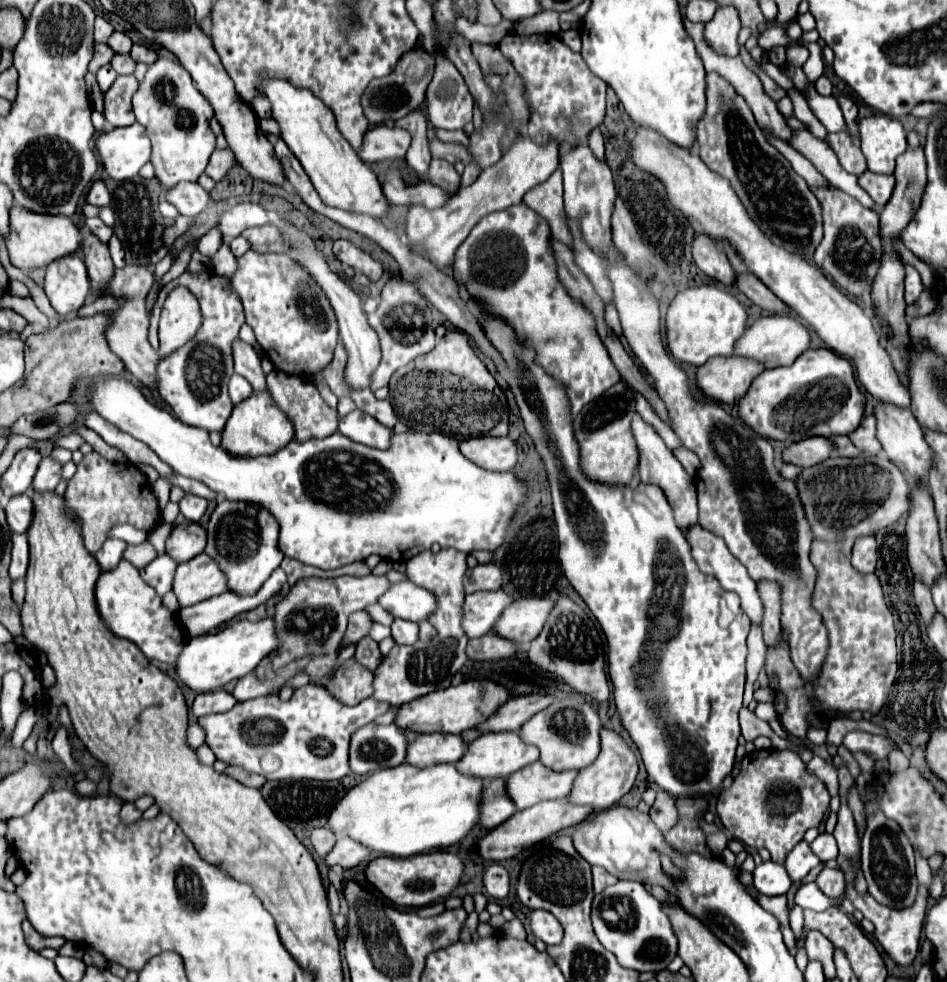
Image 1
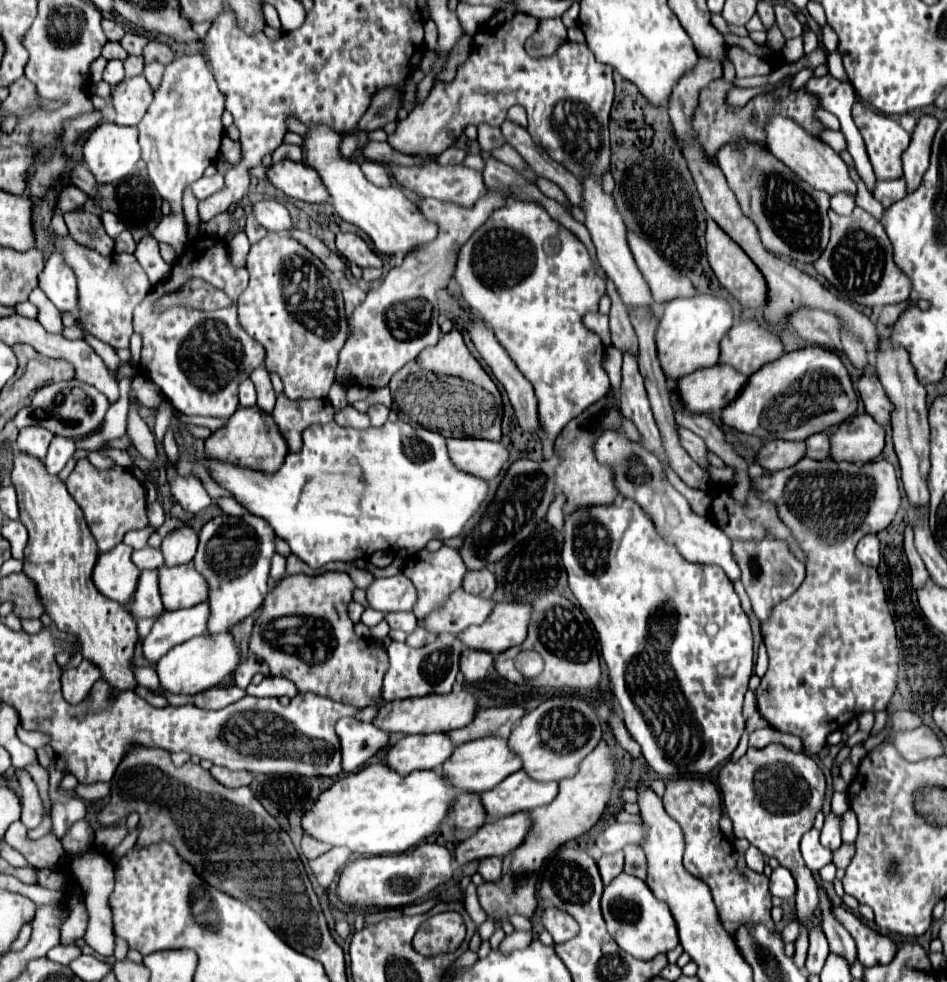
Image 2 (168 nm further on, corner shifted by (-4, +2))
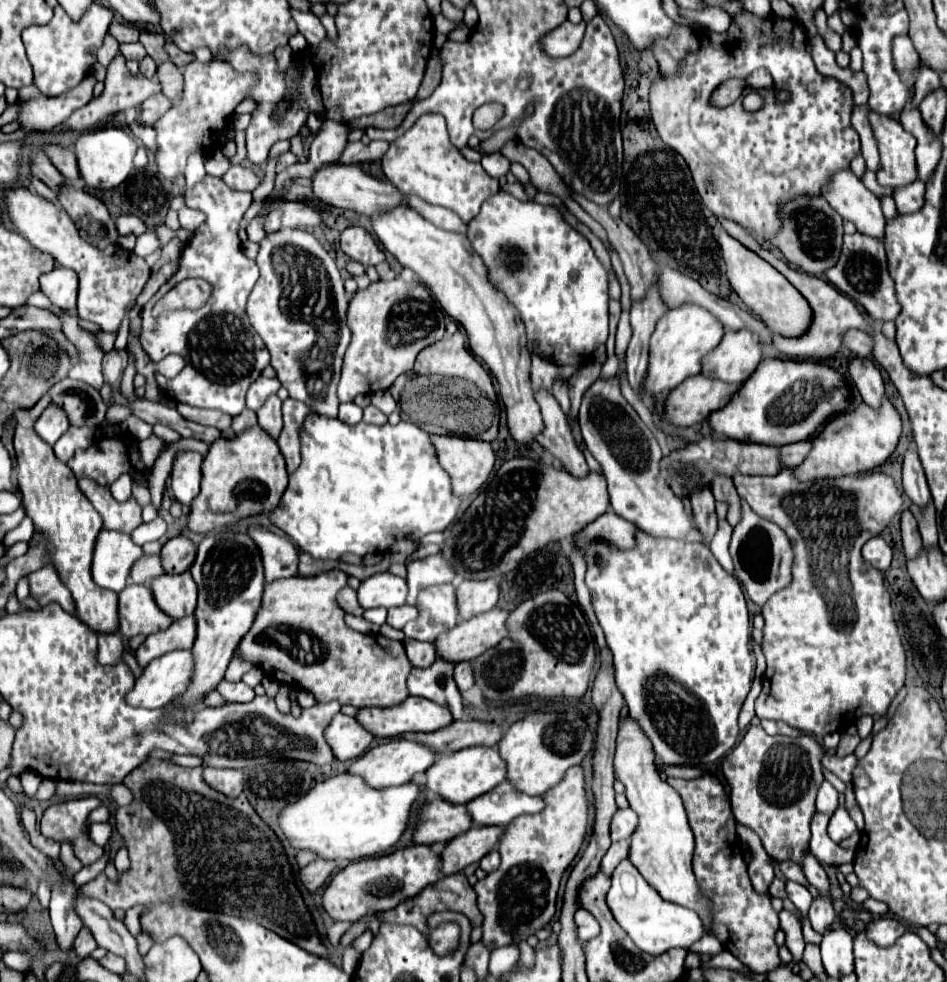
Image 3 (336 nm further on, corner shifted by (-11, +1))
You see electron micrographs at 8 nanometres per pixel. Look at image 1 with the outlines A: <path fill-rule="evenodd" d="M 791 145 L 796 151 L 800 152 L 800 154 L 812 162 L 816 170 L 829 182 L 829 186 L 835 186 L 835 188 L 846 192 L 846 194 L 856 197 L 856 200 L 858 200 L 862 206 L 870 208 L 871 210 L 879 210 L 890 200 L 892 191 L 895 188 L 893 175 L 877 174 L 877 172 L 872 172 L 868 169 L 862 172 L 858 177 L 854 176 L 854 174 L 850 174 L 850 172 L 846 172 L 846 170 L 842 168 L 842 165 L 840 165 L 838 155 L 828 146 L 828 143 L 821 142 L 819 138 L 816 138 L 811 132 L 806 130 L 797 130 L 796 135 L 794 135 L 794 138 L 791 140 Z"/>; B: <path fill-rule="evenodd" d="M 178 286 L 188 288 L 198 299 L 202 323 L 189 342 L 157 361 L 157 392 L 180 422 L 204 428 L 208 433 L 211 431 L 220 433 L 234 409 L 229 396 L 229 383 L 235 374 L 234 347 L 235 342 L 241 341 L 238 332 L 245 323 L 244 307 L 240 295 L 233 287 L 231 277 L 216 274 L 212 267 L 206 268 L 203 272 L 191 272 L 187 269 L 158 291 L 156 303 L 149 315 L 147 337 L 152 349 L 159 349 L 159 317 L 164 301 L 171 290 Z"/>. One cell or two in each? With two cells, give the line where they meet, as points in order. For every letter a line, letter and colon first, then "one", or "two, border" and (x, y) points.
A: two, border (857, 177), (857, 183), (879, 208)
B: one

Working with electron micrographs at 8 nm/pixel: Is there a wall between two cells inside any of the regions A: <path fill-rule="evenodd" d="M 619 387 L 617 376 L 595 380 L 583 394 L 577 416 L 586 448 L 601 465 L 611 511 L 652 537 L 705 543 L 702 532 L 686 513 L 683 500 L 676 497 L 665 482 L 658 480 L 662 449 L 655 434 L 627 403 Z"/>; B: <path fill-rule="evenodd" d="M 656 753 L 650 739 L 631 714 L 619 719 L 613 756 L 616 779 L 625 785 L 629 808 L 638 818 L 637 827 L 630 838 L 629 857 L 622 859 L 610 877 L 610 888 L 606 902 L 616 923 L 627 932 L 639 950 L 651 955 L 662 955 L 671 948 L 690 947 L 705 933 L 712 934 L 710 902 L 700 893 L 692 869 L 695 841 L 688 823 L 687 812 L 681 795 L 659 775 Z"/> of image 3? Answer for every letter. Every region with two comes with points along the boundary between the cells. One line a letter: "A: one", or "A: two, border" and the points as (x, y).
A: one
B: two, border (628, 857), (642, 877), (662, 897), (691, 908), (701, 918), (706, 932)

